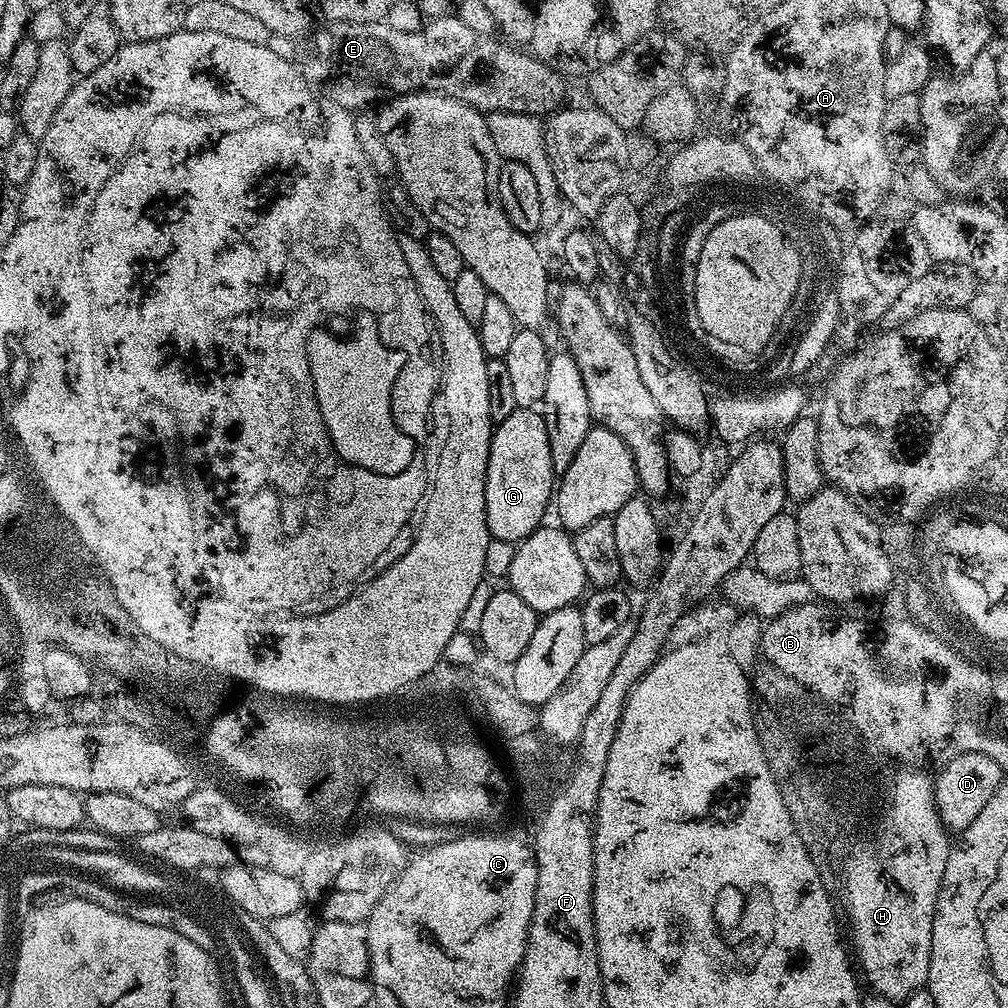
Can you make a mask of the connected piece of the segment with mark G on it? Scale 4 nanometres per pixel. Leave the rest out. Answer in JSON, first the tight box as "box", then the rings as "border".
{"box":[486,408,554,542],"border":[[[517,408],[510,418],[506,418],[502,423],[495,425],[492,430],[492,441],[490,442],[490,458],[488,459],[488,469],[486,470],[486,522],[488,523],[488,533],[494,540],[506,540],[519,542],[527,538],[535,528],[541,527],[545,523],[544,515],[549,515],[550,505],[554,500],[554,473],[550,462],[550,434],[546,434],[546,422],[543,415],[536,408]]]}

